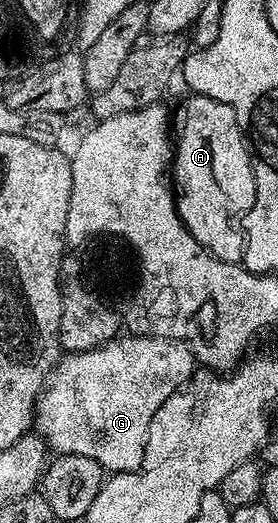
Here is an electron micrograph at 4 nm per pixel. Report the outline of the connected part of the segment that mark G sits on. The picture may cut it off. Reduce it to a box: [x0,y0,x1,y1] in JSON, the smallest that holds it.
[32,333,195,473]

